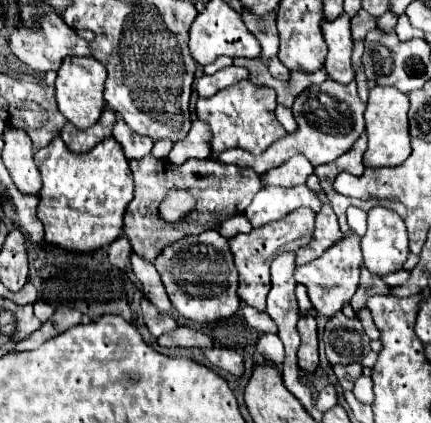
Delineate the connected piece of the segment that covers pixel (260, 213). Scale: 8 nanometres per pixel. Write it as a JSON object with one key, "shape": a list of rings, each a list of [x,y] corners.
{"shape":[[[265,186],[257,192],[255,200],[247,208],[249,222],[259,228],[263,224],[275,222],[285,218],[297,208],[309,208],[315,214],[321,210],[321,202],[307,186],[293,186],[293,188],[281,188],[281,186]]]}

